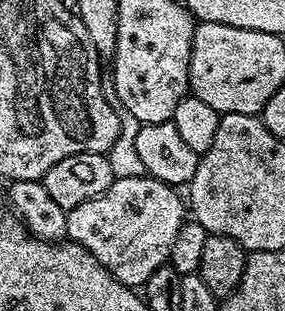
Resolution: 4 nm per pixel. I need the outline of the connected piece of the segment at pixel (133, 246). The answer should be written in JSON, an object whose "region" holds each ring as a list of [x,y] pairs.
{"region":[[[146,174],[112,179],[100,196],[68,211],[66,239],[93,254],[117,282],[142,289],[153,270],[170,261],[173,242],[185,222],[185,200],[175,192],[172,185]]]}

